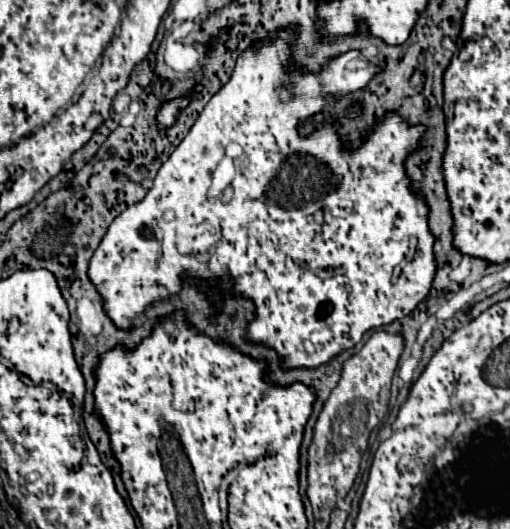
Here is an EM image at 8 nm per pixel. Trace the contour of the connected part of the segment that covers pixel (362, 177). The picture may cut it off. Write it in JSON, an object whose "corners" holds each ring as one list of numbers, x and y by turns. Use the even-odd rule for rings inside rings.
{"corners":[[297,26,279,28,275,32,273,40,255,40,247,50,243,50,239,54,229,82,223,84,221,90,207,102,207,106,203,108,203,112,199,114,199,118,191,126,189,134,183,138,183,142,175,148,175,152,159,168,147,196,141,202,137,202,135,206,129,206,109,226,107,236,103,238,101,246,95,250,95,254,91,258,89,278,97,286,97,290,101,292,101,296,105,300,105,312,113,318,113,322,119,328,129,328,131,326,129,320,139,316,149,304,177,294,179,288,181,288,181,278,193,276,193,278,203,278,203,280,209,282,211,278,223,278,223,276,229,274,231,280,233,280,233,286,235,286,235,294,251,298,257,306,255,320,249,322,249,326,247,326,249,340,263,342,263,344,275,348,277,352,283,352,283,356,285,356,283,366,287,366,287,368,295,368,295,366,317,368,325,362,329,362,333,356,341,354,345,348,353,348,363,338,363,334,367,330,379,328,383,324,389,324,397,318,407,316,429,294,435,272,437,272,435,254,433,254,435,236,433,236,433,232,429,230,429,224,427,224,429,206,427,206,427,202,423,202,423,198,419,198,419,194,415,194,415,190,411,190,411,180,407,178,407,170,405,170,405,158,409,154,413,154,423,144,423,134,427,132,427,126,423,126,423,124,413,126,399,112,387,112,387,114,383,114,381,122,377,126,373,126,373,132,367,138,361,138,361,146,357,150,351,150,351,152,341,152,343,140,335,132,335,124,329,124,329,126,313,124,313,130,307,136,299,134,299,126,309,122,309,118,313,118,315,114,329,114,333,110,333,102,335,102,337,96,347,96,349,92,365,88,371,82,371,78,381,72,381,66,367,64,363,68,351,70,349,68,351,56,349,56,349,52,345,52,345,54,331,58,319,72,299,72,299,70,289,72,287,60,291,60,291,46,295,42,295,36,297,36],[281,90,287,92,287,96,289,96,287,102,281,102,281,98,279,98],[231,142,241,144,243,160,239,162,239,170,237,170,233,182,229,184,227,198,225,198,225,190,217,198,209,198,209,186,211,186,211,180,213,180,213,172,217,170,217,164,225,156,225,148],[305,340,309,340,315,346,313,354,305,352,305,348,303,348]]}

